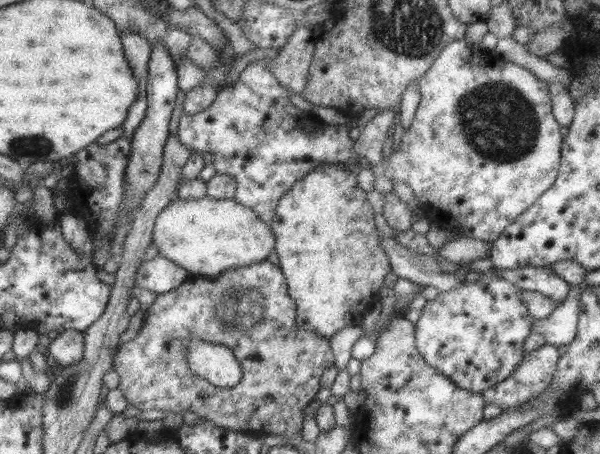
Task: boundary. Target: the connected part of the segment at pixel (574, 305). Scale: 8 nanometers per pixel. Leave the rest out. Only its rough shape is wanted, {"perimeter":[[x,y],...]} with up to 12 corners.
{"perimeter":[[582,290],[566,298],[547,317],[531,322],[544,344],[569,345],[576,336]]}

